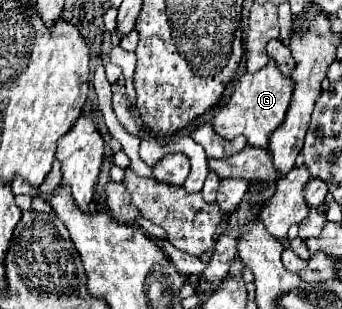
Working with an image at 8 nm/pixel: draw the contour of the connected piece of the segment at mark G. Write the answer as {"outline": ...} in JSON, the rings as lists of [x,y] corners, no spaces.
{"outline":[[[269,60],[269,64],[257,72],[243,74],[229,100],[223,102],[219,112],[215,114],[213,130],[227,140],[233,140],[235,136],[245,136],[251,146],[267,148],[267,138],[279,128],[279,124],[283,124],[293,86],[295,82],[281,74],[279,66],[275,66],[275,60]]]}

